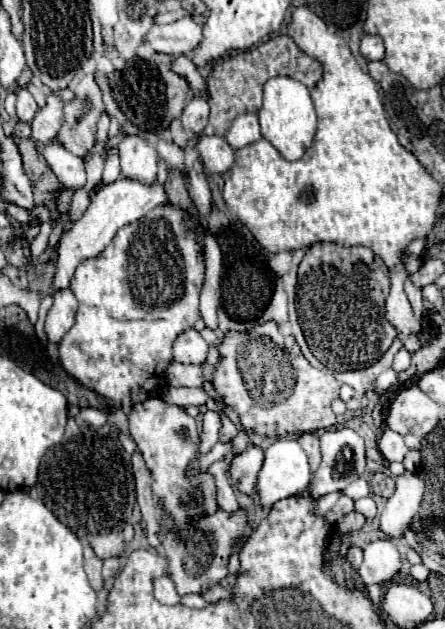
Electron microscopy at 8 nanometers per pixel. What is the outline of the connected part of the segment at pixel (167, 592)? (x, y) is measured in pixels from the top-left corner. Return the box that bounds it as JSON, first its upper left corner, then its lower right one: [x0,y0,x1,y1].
[154,576,180,604]

